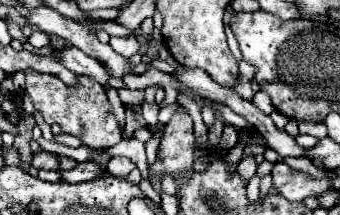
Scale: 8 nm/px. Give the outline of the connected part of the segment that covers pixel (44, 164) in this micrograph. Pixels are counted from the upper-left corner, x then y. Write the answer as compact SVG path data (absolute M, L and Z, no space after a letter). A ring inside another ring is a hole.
M38 152L32 156L32 166L34 168L46 168L46 170L58 170L58 160L54 154L48 152Z

